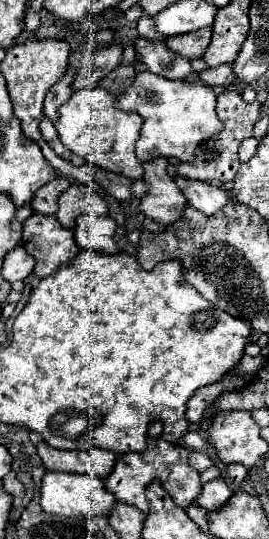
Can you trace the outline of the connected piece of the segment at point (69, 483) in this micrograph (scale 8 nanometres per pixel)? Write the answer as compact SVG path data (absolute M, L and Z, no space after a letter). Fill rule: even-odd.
M46 470L40 488L40 506L48 514L60 516L76 516L76 518L90 518L98 514L108 514L116 504L116 498L102 486L102 478L90 474L72 474L72 472L54 472Z

